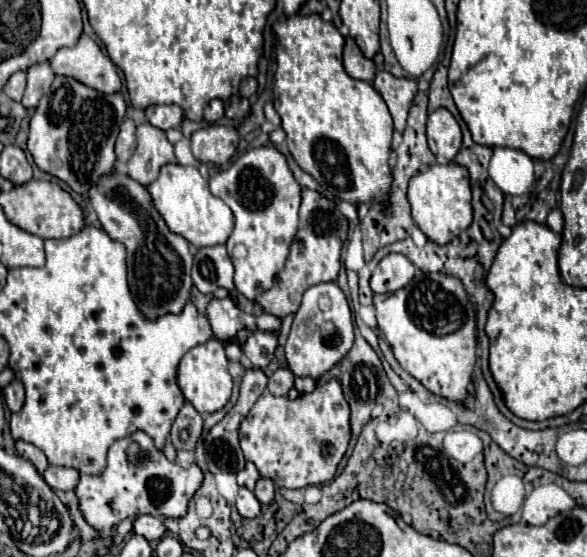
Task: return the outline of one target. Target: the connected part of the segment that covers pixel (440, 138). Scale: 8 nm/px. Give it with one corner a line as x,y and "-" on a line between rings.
438,108
428,116
428,146
430,146
434,156
444,156
446,160
454,160
454,156
458,154
458,150
462,146
460,124
456,122
456,118
446,108

